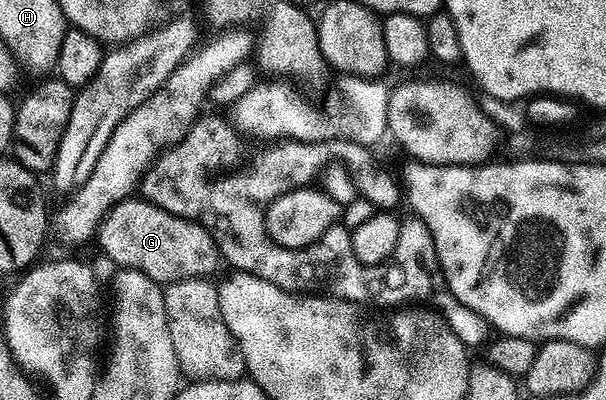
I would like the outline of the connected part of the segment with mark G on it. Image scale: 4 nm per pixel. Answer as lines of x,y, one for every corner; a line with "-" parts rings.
131,198
122,200
116,206
112,206
102,219
96,233
96,241
102,247
102,252
119,269
131,268
142,271
158,284
163,286
187,280
188,278
210,278
215,274
218,264
220,265
220,253
216,242
208,234
206,228
201,228
195,220
185,220
176,214
168,214
160,206
145,198

